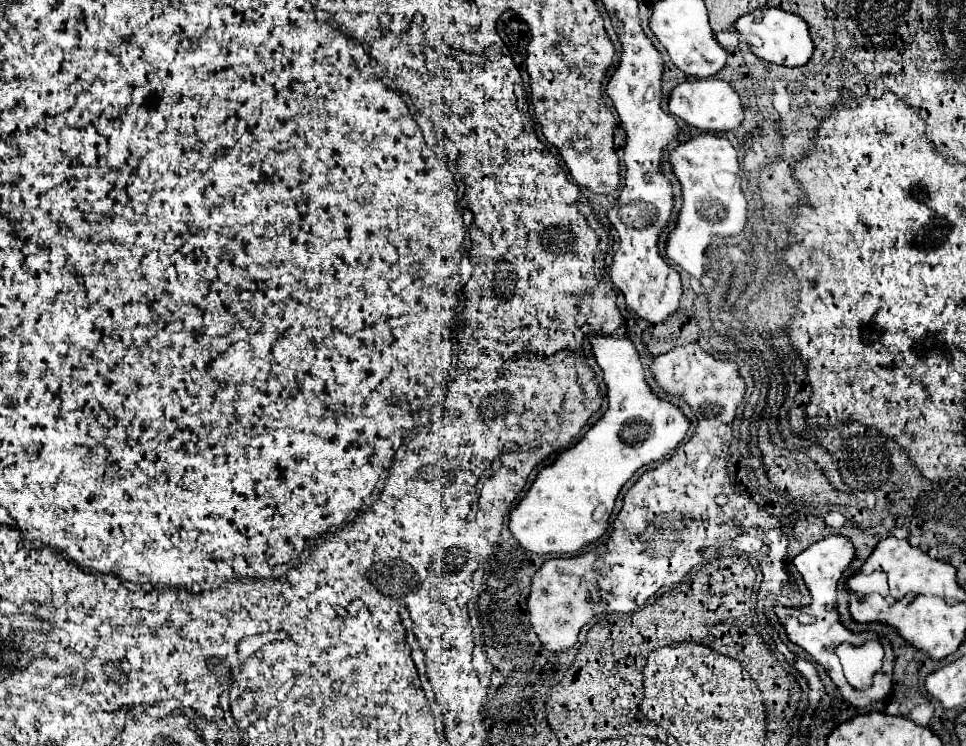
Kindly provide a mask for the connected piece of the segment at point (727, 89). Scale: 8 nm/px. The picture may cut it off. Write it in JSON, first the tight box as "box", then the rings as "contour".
{"box":[669,78,743,132],"contour":[[[705,78],[705,80],[693,80],[679,84],[669,98],[669,112],[683,122],[709,132],[729,132],[741,126],[743,122],[743,104],[737,94],[737,90],[719,78]]]}

